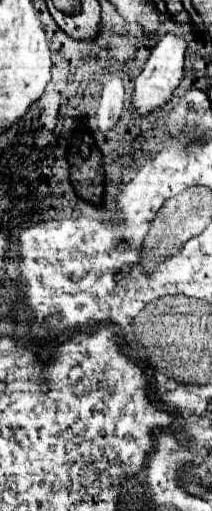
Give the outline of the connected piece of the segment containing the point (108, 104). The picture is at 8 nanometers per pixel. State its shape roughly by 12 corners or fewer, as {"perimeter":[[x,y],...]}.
{"perimeter":[[111,77],[103,87],[97,127],[109,131],[121,117],[123,79]]}

